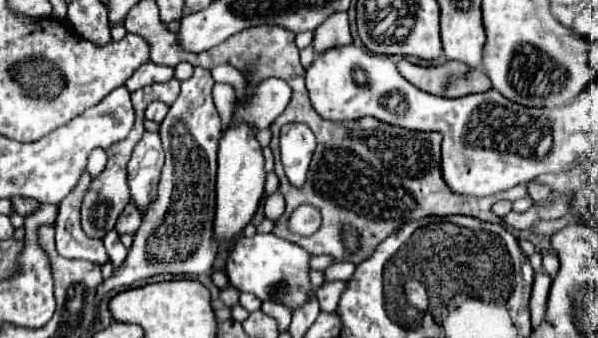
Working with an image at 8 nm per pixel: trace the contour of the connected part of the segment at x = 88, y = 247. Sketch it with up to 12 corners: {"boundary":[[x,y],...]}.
{"boundary":[[83,171],[59,203],[55,235],[59,255],[103,265],[101,239],[89,239],[79,221],[91,179]]}

